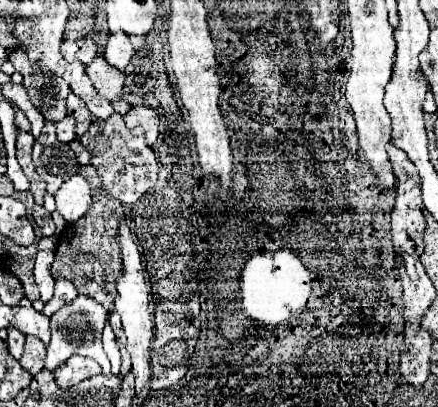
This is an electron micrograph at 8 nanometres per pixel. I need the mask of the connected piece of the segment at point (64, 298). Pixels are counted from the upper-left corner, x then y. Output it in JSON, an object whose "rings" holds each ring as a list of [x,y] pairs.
{"rings":[[[56,277],[56,287],[54,287],[54,297],[44,305],[44,309],[40,311],[42,315],[50,317],[52,313],[56,313],[60,307],[72,303],[76,299],[76,289],[74,285],[68,281],[68,279],[62,279],[62,277]]]}

